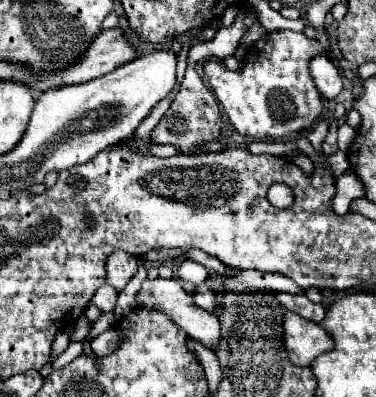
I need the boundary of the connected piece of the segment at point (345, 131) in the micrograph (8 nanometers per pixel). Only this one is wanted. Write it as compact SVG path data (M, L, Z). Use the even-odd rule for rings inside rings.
M349 123L339 125L339 149L341 151L347 151L349 143L353 141L353 137L355 137L355 129Z

